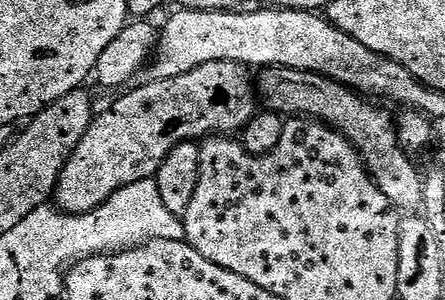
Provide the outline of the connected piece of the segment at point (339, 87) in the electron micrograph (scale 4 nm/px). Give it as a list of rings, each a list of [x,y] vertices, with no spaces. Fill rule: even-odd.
[[[292,68],[258,69],[257,96],[270,111],[284,118],[310,118],[334,128],[359,151],[371,181],[389,198],[392,209],[403,214],[415,214],[422,209],[424,175],[415,169],[412,157],[399,141],[396,117],[378,108],[383,106],[327,76]]]

